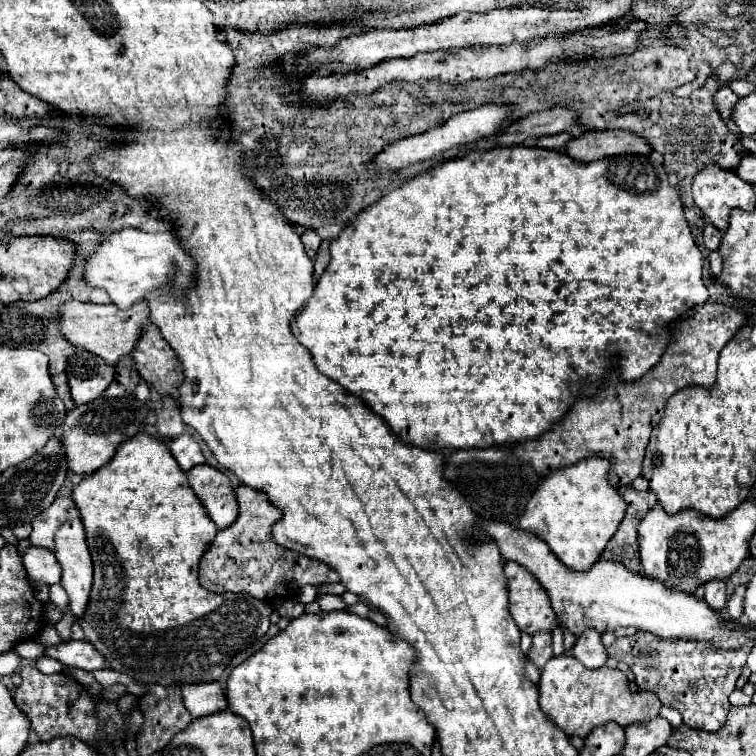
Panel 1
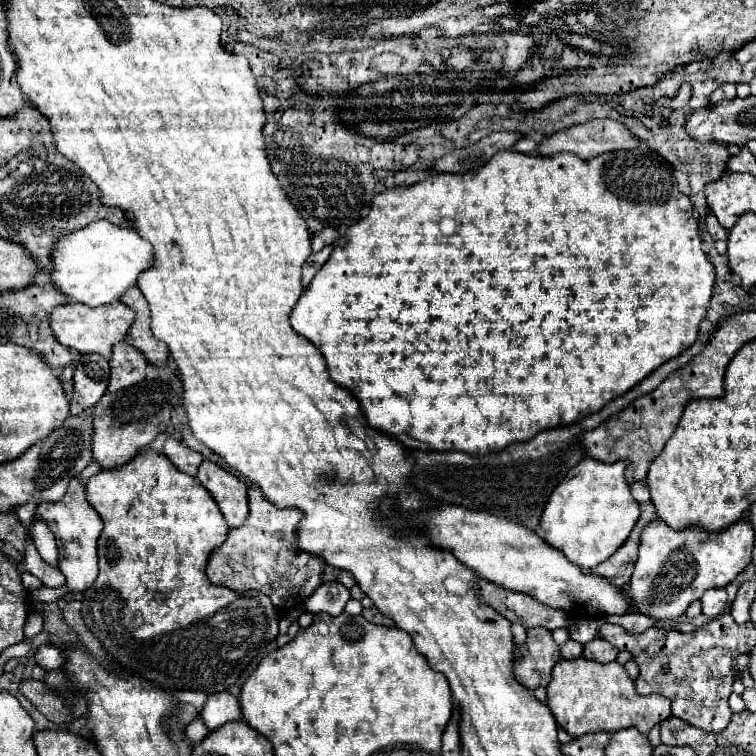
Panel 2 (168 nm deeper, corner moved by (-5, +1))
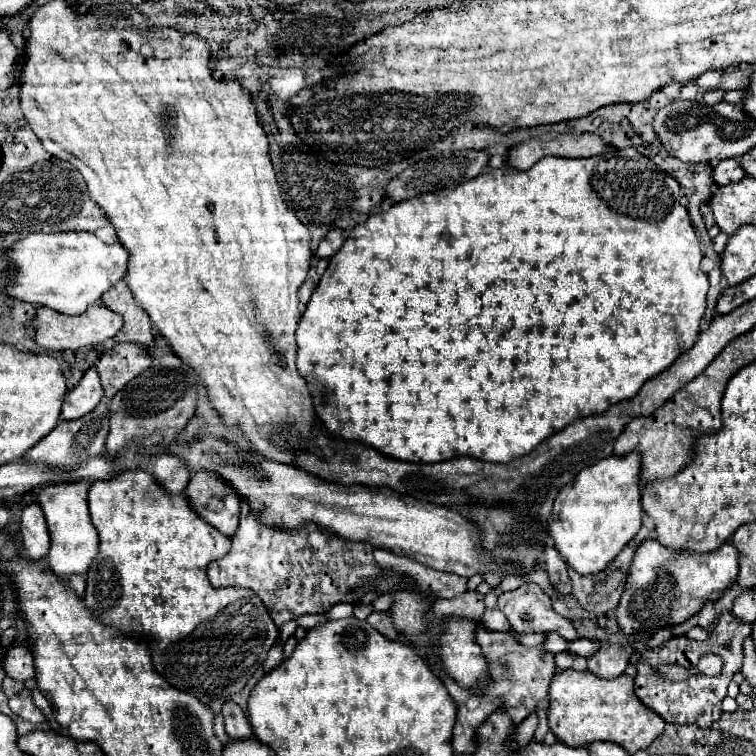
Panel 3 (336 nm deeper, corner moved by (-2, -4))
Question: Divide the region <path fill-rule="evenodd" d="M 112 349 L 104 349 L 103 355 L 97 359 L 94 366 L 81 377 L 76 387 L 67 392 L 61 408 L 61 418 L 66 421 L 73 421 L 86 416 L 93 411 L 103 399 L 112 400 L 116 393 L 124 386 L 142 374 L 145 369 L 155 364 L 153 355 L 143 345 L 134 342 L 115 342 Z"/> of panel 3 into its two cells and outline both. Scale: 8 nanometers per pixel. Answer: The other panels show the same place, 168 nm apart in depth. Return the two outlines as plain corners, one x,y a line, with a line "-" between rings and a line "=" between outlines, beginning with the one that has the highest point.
115,342
110,346
114,347
112,347
110,351
108,351
108,348
104,349
103,355
100,356
94,364
96,372
98,372
98,376
100,376
105,399
107,400
112,400
114,395
120,392
127,383
133,381
134,378
142,374
145,369
149,369
150,366
155,364
153,355
150,354
143,345
134,342
=
95,366
81,377
76,387
67,392
61,408
61,418
66,421
73,421
86,416
93,411
98,404
105,399
100,376

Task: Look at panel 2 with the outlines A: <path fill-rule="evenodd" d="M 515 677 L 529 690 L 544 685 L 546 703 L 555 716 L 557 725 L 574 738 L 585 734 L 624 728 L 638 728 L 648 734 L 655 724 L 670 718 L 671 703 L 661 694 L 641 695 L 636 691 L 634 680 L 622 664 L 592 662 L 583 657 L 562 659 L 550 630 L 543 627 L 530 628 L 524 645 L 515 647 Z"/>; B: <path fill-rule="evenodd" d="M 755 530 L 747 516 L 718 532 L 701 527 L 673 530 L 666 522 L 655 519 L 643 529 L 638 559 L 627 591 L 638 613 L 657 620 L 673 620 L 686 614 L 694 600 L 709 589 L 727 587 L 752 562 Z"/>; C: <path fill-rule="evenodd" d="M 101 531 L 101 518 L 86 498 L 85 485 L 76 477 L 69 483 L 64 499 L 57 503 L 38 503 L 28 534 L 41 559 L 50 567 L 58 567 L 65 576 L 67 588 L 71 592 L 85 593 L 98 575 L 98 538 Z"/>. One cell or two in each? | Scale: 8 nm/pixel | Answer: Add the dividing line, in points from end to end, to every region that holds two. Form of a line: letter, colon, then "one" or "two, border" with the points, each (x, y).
A: two, border (562, 659), (551, 669), (551, 677), (546, 687)
B: one
C: two, border (35, 516), (45, 525), (55, 540), (58, 552), (58, 566)

